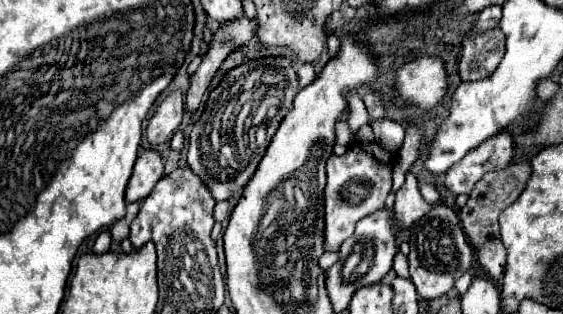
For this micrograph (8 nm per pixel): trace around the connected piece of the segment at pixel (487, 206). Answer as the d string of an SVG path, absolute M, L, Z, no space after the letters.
M515 162L515 164L511 164L511 166L503 168L503 170L487 172L475 184L475 188L471 190L469 200L463 206L463 210L459 210L459 218L461 218L463 230L465 230L467 238L471 240L471 246L475 248L475 254L477 254L477 260L479 260L479 266L481 266L481 270L485 272L485 276L489 280L499 280L499 276L503 274L505 256L507 256L505 246L501 244L501 234L499 234L497 218L499 218L501 210L505 210L509 204L513 204L521 196L529 176L531 176L529 162Z

